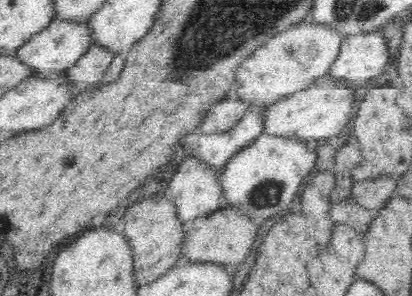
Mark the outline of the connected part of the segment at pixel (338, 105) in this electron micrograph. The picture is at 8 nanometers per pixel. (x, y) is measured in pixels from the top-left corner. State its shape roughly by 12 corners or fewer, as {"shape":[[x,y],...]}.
{"shape":[[328,75],[261,113],[262,133],[343,135],[352,91]]}

